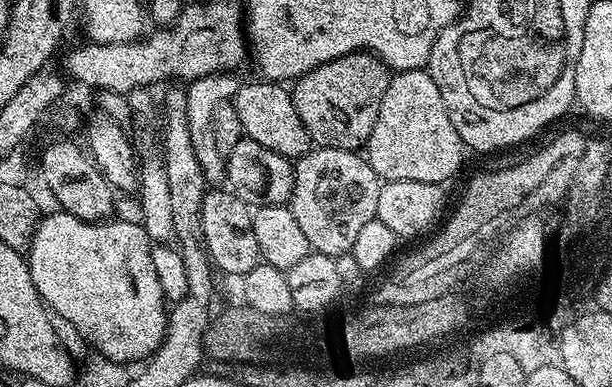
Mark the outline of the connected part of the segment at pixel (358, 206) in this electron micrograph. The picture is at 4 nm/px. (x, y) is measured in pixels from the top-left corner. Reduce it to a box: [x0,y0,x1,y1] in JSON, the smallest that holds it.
[289,147,380,258]

